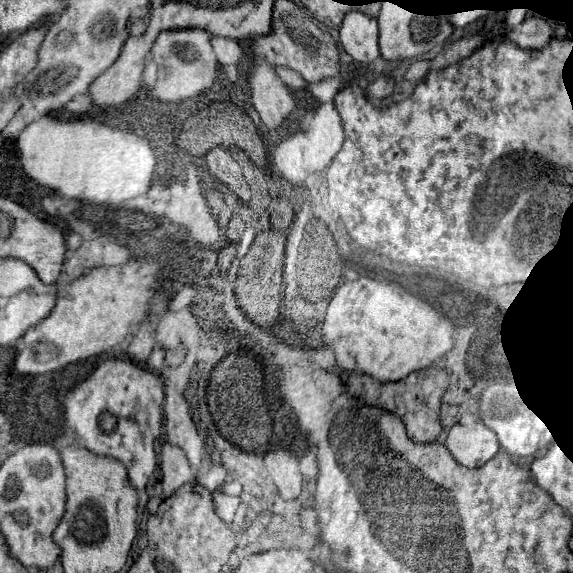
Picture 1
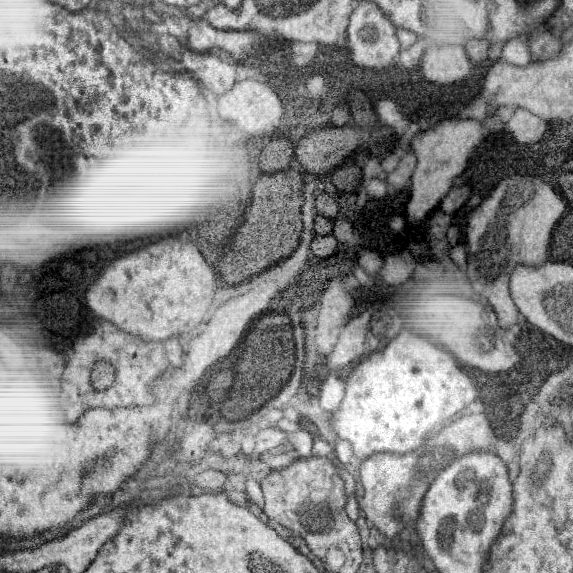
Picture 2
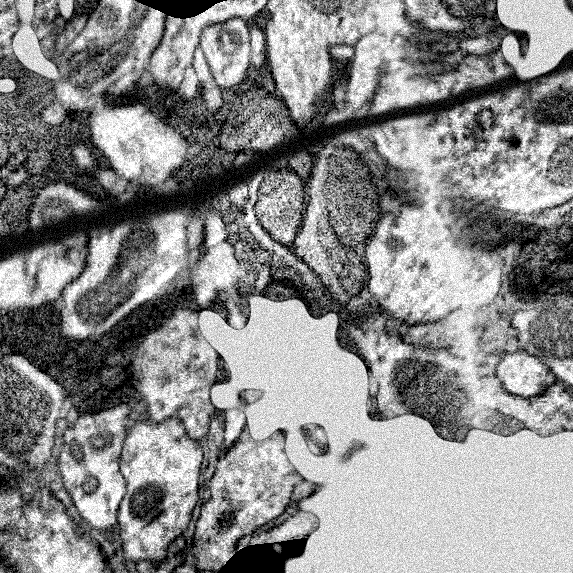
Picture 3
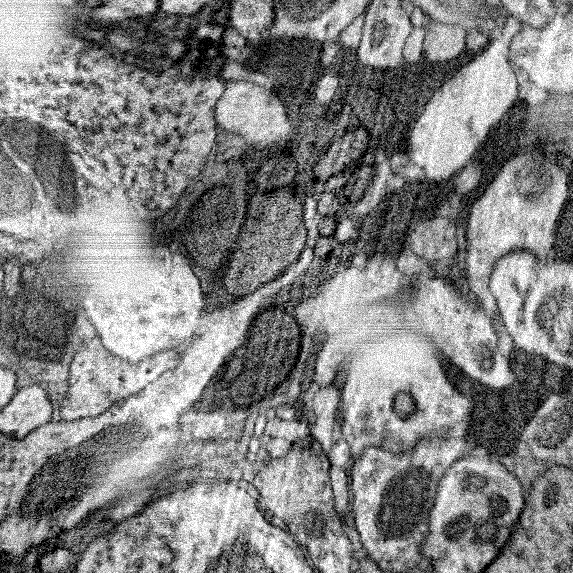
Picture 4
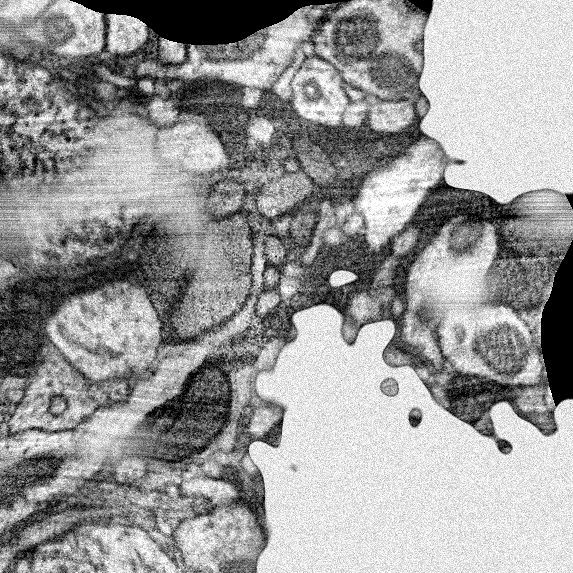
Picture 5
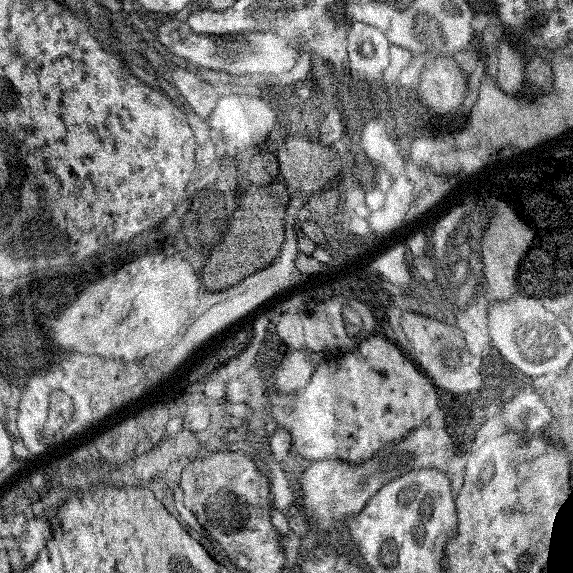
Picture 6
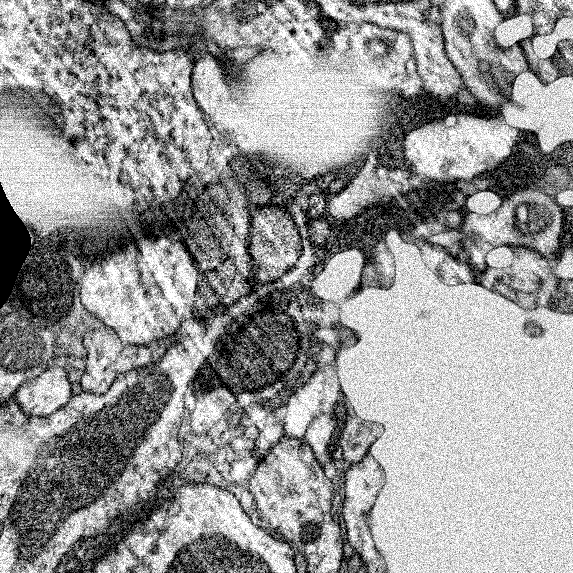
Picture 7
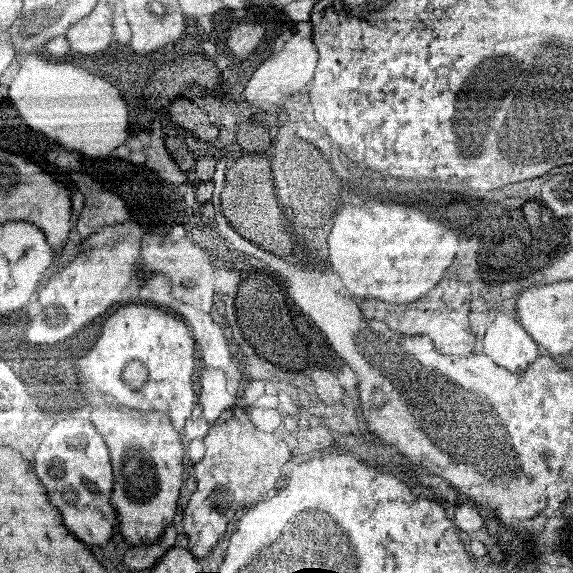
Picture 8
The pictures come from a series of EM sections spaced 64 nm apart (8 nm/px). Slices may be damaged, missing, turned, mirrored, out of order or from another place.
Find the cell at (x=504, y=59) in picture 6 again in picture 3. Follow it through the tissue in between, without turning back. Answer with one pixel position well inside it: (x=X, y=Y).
(x=134, y=143)

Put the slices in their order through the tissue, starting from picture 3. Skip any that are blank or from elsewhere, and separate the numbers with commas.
3, 7, 1, 8, 4, 5, 2, 6

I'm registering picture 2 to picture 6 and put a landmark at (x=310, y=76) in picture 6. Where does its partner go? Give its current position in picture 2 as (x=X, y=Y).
(x=318, y=61)

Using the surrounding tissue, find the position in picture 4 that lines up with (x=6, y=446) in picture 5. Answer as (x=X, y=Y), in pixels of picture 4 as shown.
(x=59, y=437)

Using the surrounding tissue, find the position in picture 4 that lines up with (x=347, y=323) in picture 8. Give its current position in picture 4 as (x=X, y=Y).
(x=191, y=368)

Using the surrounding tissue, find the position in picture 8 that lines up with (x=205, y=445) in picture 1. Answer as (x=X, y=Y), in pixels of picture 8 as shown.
(x=241, y=365)

